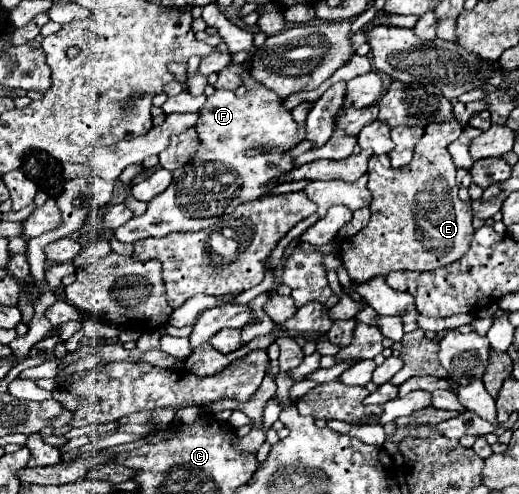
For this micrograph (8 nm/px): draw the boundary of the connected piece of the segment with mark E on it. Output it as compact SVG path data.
M453 117L449 123L431 123L415 145L413 161L401 169L393 169L389 155L373 155L369 159L369 191L373 201L371 221L349 239L347 259L343 261L349 277L355 283L365 283L375 275L389 275L391 271L431 271L445 267L469 249L473 239L471 201L457 197L455 163L447 145L461 135L461 125Z

